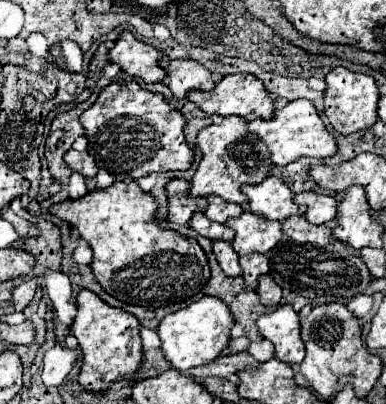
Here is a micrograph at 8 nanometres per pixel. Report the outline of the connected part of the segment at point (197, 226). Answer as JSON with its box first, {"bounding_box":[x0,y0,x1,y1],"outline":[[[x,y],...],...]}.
{"bounding_box":[190,212,234,242],"outline":[[[196,212],[196,214],[192,216],[190,226],[192,226],[200,236],[210,238],[212,242],[216,242],[216,240],[228,240],[228,242],[232,242],[232,240],[234,240],[234,230],[232,230],[232,228],[208,220],[202,212]]]}

